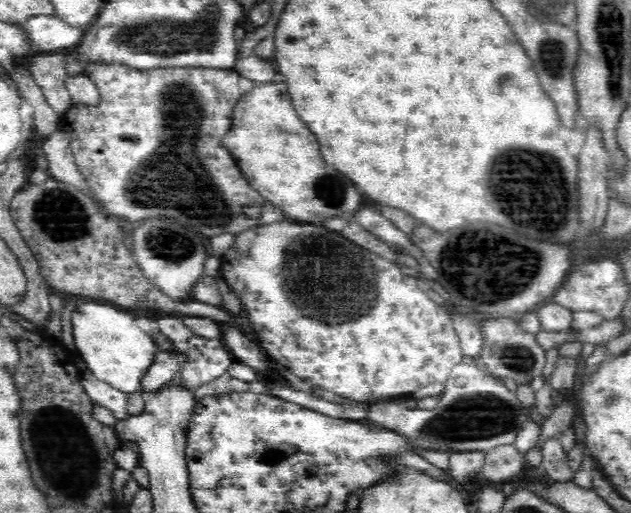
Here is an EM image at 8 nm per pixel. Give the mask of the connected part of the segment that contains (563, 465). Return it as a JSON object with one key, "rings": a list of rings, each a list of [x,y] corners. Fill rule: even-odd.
{"rings":[[[558,435],[548,438],[541,445],[542,461],[544,473],[554,481],[565,484],[570,483],[574,477],[574,471],[568,465],[566,449],[559,440]]]}

